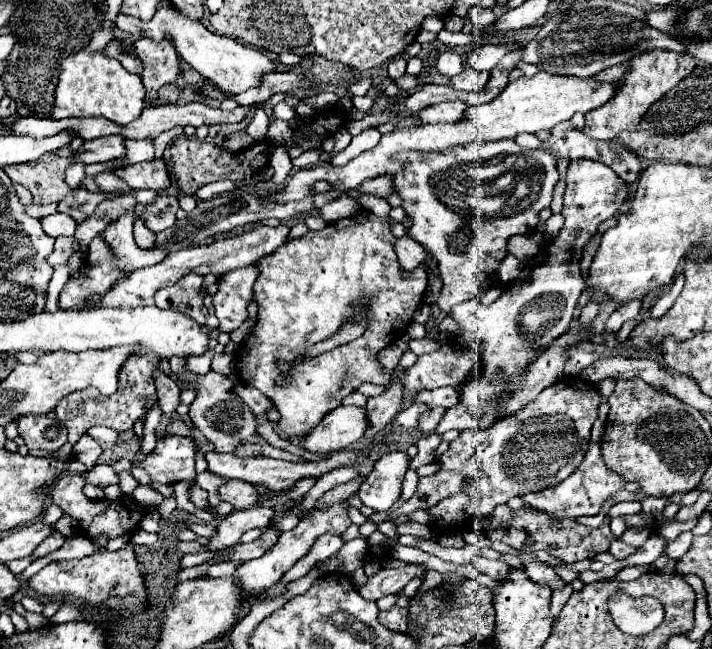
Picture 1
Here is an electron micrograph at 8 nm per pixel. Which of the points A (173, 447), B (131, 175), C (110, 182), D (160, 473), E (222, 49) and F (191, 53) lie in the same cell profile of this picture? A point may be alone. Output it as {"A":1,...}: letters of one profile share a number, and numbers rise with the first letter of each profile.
{"A":1,"B":2,"C":3,"D":1,"E":4,"F":4}

